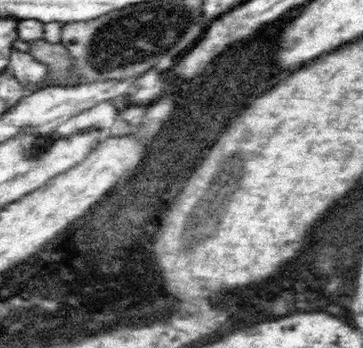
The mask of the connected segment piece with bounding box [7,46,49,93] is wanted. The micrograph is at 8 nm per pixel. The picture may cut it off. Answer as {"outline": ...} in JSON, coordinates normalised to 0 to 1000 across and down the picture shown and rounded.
{"outline":[[[36,132],[19,195],[36,224],[74,253],[77,267],[94,264],[77,247],[127,236],[135,224],[135,201],[121,181],[105,178],[80,149],[58,149]]]}

